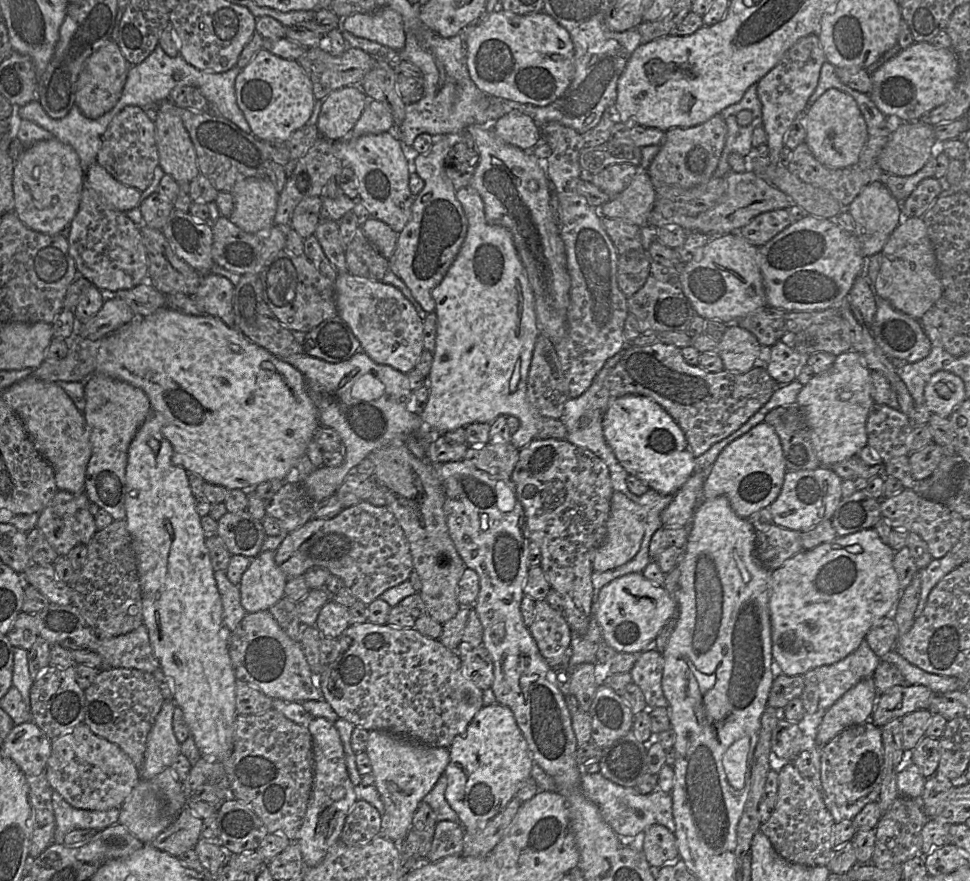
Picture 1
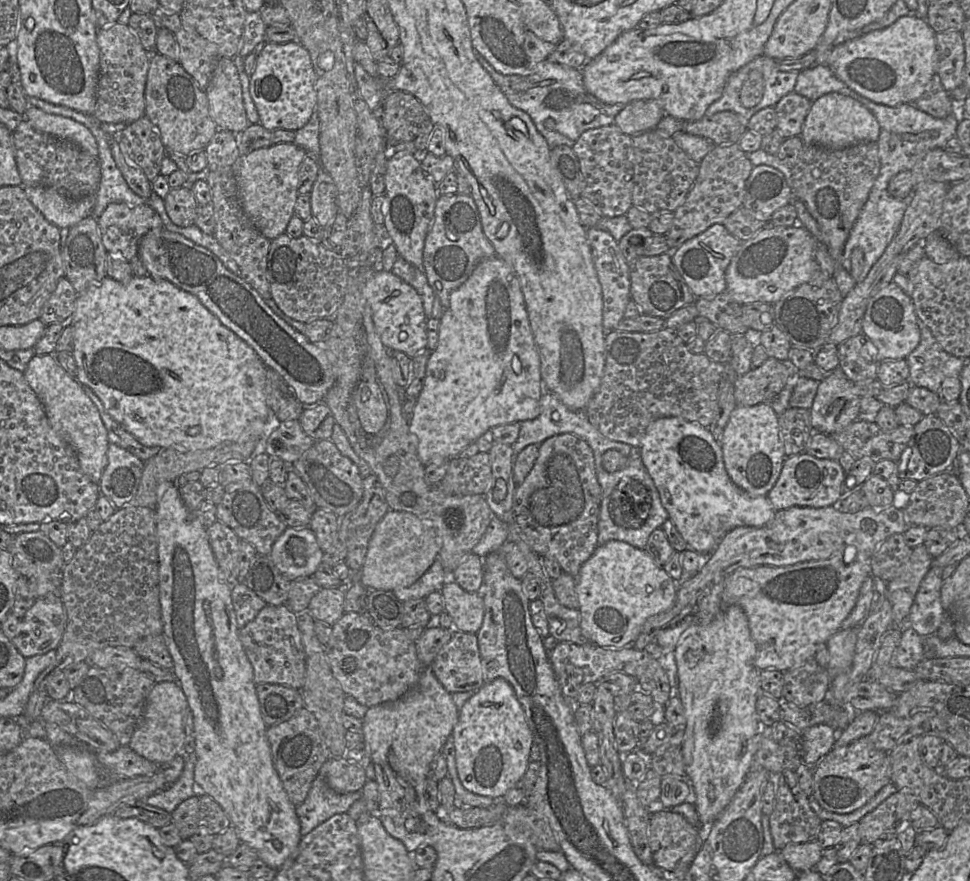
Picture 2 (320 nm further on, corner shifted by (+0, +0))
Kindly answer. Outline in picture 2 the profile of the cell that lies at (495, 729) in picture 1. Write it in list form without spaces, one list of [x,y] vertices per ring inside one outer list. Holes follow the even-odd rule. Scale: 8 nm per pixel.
[[[504,678],[485,682],[459,710],[451,733],[458,777],[472,793],[502,797],[525,774],[533,743],[524,710],[511,684]]]

